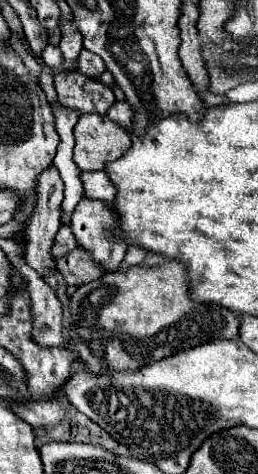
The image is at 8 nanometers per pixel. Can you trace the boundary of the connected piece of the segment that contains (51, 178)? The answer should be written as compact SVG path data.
M52 164L48 166L40 176L38 176L38 184L36 184L36 204L34 204L34 210L32 210L32 216L24 228L24 238L26 238L26 260L28 264L40 274L40 276L46 276L50 272L56 270L54 266L54 260L50 256L50 248L54 244L54 236L60 228L60 204L62 204L62 196L64 196L64 184L60 180L60 174L58 174L58 168Z

